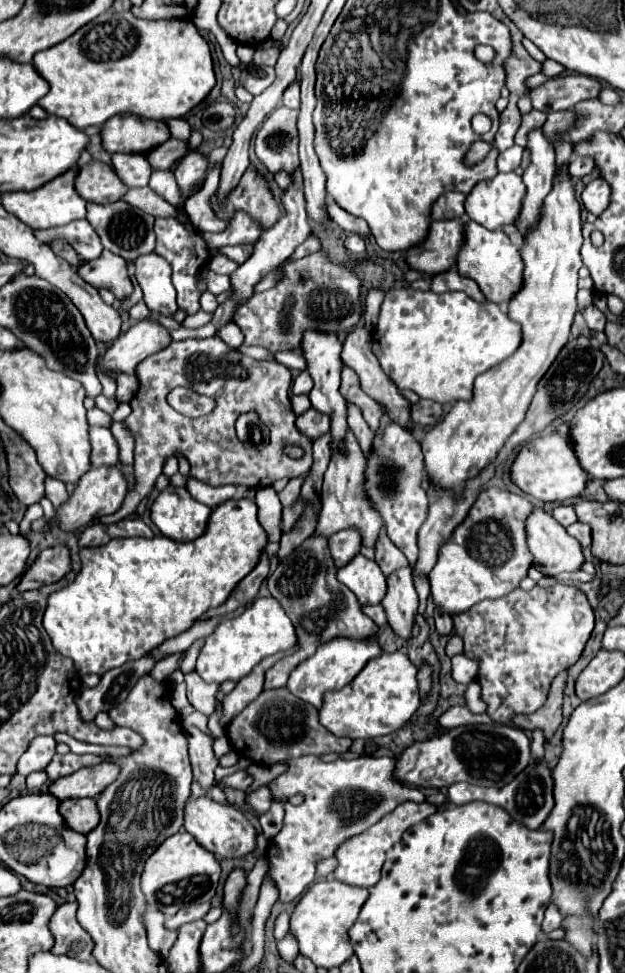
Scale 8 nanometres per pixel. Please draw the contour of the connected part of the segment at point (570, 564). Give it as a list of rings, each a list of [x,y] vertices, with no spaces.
[[[533,506],[529,518],[525,520],[525,532],[527,532],[527,544],[529,544],[529,552],[533,554],[533,566],[543,572],[545,576],[553,576],[553,574],[561,574],[561,572],[575,572],[581,568],[583,564],[583,552],[579,542],[567,534],[567,530],[543,508]]]

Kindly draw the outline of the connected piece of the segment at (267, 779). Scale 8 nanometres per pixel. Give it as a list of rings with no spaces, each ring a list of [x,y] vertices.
[[[278,763],[270,767],[257,766],[257,764],[251,764],[246,772],[252,774],[253,783],[245,792],[246,795],[256,790],[257,788],[269,784],[277,776],[281,775],[287,770],[287,765],[284,763]]]

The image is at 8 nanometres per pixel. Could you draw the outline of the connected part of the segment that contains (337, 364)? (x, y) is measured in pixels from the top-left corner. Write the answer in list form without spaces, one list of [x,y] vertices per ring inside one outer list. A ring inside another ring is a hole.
[[[307,330],[307,334],[303,334],[301,340],[301,350],[307,362],[307,372],[311,374],[315,386],[309,392],[309,400],[311,400],[311,408],[315,408],[321,414],[327,414],[331,418],[331,442],[329,448],[333,452],[345,452],[345,434],[349,430],[347,424],[347,400],[341,396],[339,392],[339,384],[341,384],[341,340],[335,334],[323,334],[321,330]]]

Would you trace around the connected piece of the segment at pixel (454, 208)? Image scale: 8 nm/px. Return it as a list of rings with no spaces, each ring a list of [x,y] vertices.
[[[445,192],[437,202],[433,204],[431,218],[433,220],[451,220],[451,218],[463,218],[465,216],[465,194],[461,192]]]

